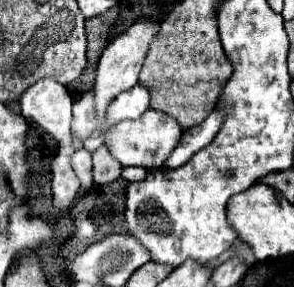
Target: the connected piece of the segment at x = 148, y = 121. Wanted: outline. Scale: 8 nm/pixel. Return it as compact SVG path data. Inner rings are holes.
M148 109L138 119L128 119L118 125L114 125L110 131L104 133L104 143L110 145L110 153L114 153L114 159L118 159L124 167L146 167L146 169L158 169L164 165L166 157L174 151L182 137L180 123L156 109Z

